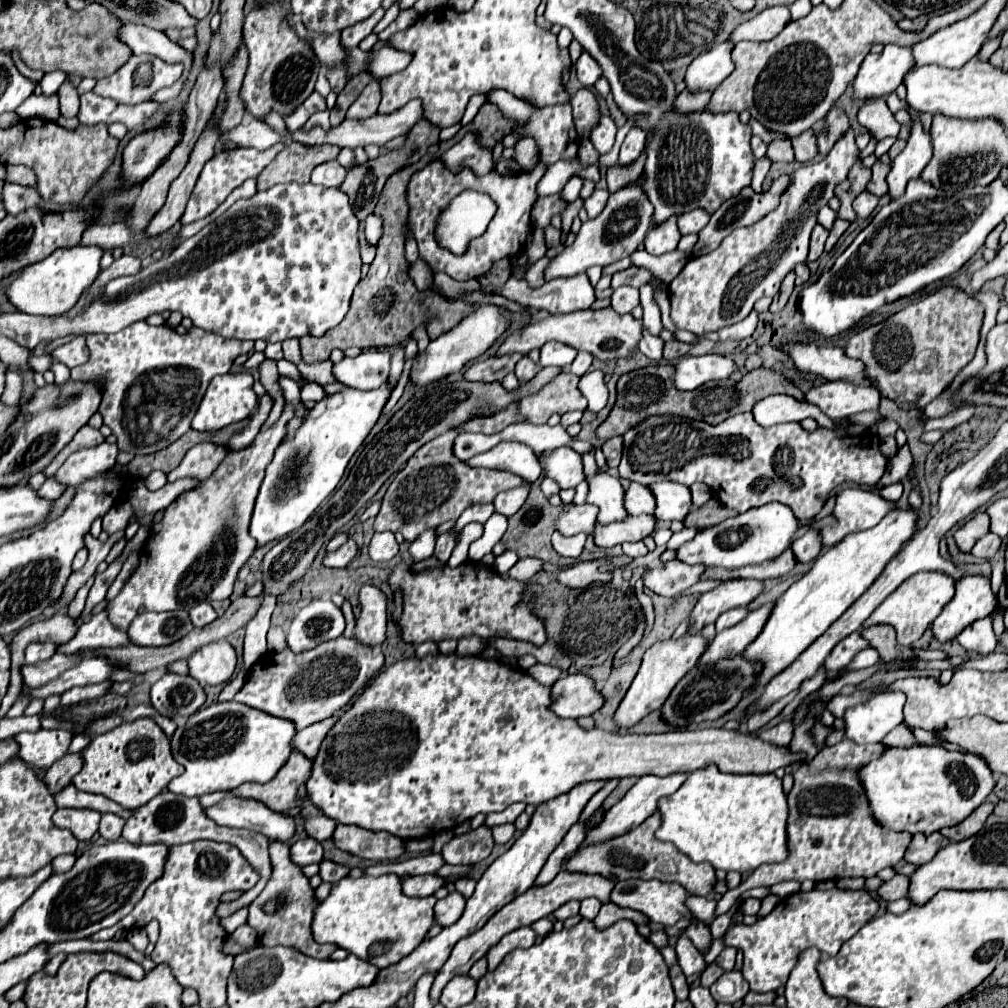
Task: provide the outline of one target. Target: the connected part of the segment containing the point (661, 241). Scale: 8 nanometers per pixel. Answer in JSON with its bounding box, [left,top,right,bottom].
[645,216,681,254]

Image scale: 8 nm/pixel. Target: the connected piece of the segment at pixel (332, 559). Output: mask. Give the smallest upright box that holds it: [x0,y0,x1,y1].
[323,538,357,568]

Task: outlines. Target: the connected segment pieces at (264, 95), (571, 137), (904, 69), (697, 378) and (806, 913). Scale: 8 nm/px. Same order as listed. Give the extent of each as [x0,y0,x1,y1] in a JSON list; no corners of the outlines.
[[241,4,319,120],[489,88,579,166],[851,46,911,100],[675,354,743,390],[725,888,879,992]]

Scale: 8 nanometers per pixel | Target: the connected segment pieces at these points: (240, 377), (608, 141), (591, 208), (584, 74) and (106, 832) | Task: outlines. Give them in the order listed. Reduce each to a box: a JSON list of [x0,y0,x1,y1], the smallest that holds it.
[[193,372,257,432],[591,116,617,154],[585,188,609,218],[575,52,601,88],[99,814,125,840]]

